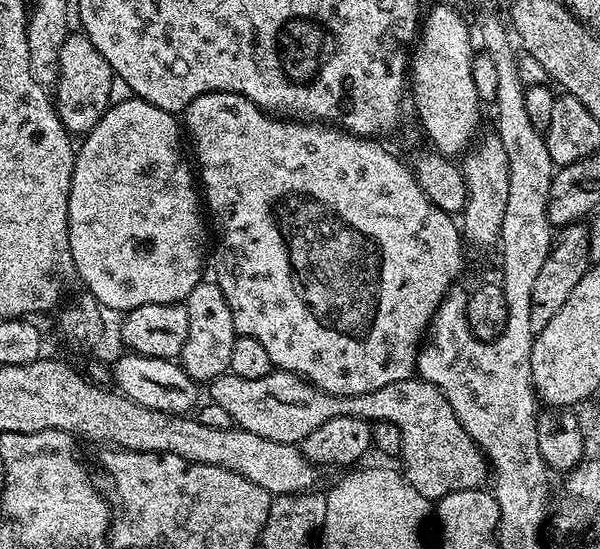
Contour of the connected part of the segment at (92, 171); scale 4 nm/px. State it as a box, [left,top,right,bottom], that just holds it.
[68,96,202,312]

